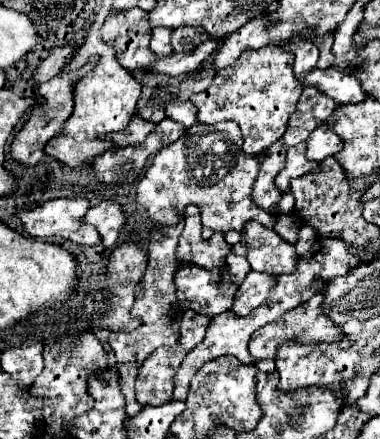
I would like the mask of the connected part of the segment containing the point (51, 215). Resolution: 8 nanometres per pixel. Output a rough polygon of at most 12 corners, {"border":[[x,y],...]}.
{"border":[[56,198],[18,218],[34,238],[98,246],[86,198]]}

